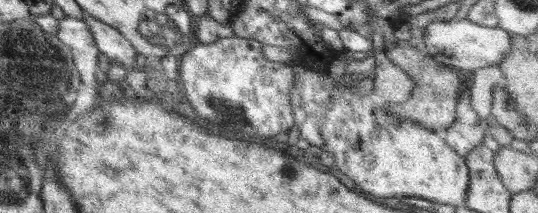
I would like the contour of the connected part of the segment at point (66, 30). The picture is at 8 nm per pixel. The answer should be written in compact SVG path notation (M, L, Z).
M66 16L58 21L58 28L56 36L72 50L81 82L94 88L96 94L100 90L96 79L99 49L90 27L82 20Z

